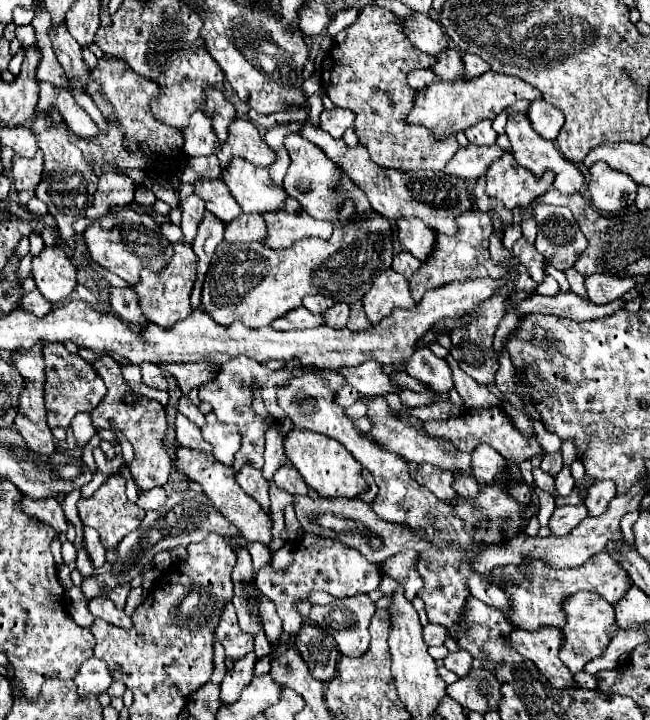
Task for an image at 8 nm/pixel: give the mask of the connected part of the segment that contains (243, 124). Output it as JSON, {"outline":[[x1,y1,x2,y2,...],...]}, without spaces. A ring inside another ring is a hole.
{"outline":[[235,121,229,125,229,139,217,145,215,155,219,157,223,169,225,163,229,163,229,159,233,157,241,157,261,167,269,167,277,159,275,151,269,149,269,145,259,137,255,125,247,121]]}

